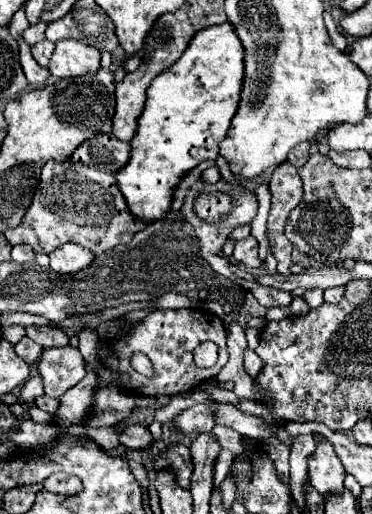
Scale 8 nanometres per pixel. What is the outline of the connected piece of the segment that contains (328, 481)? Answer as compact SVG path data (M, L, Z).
M324 436L316 440L316 450L310 454L308 474L310 484L322 496L338 494L344 488L344 466Z

